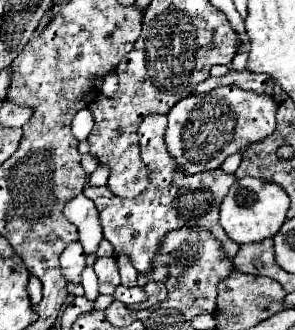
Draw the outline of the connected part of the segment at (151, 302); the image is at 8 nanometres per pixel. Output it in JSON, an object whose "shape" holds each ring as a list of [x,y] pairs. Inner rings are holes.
{"shape":[[[151,281],[148,282],[144,287],[144,291],[147,295],[147,300],[142,303],[128,305],[135,310],[147,309],[152,306],[156,306],[160,302],[164,301],[167,298],[167,288],[162,282]]]}

